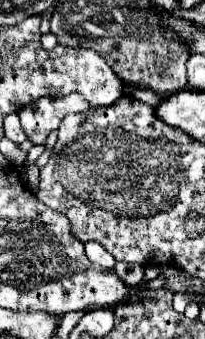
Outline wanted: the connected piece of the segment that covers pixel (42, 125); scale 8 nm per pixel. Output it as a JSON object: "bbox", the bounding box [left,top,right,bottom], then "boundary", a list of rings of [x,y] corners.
{"bbox":[19,94,91,144],"boundary":[[[75,94],[69,96],[43,96],[39,100],[35,100],[33,104],[21,108],[19,118],[23,124],[23,130],[27,134],[27,138],[33,144],[43,144],[49,136],[51,130],[59,128],[61,120],[67,114],[73,112],[87,112],[91,106],[89,102]]]}

